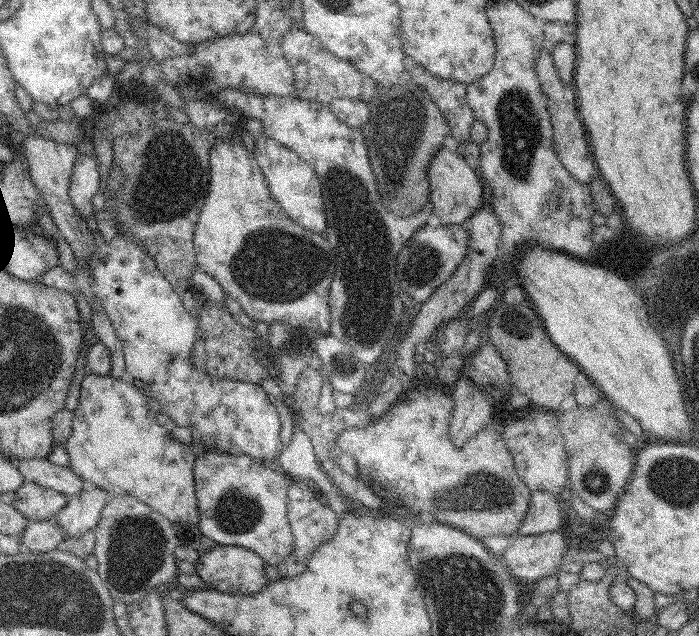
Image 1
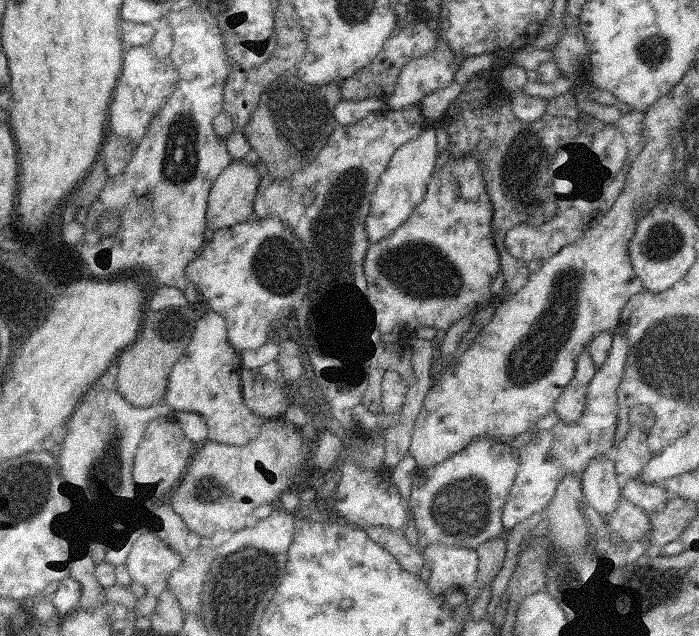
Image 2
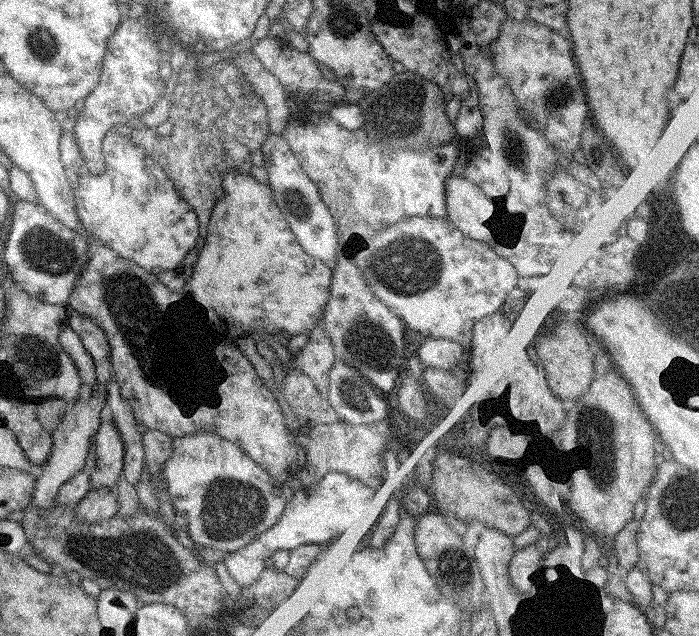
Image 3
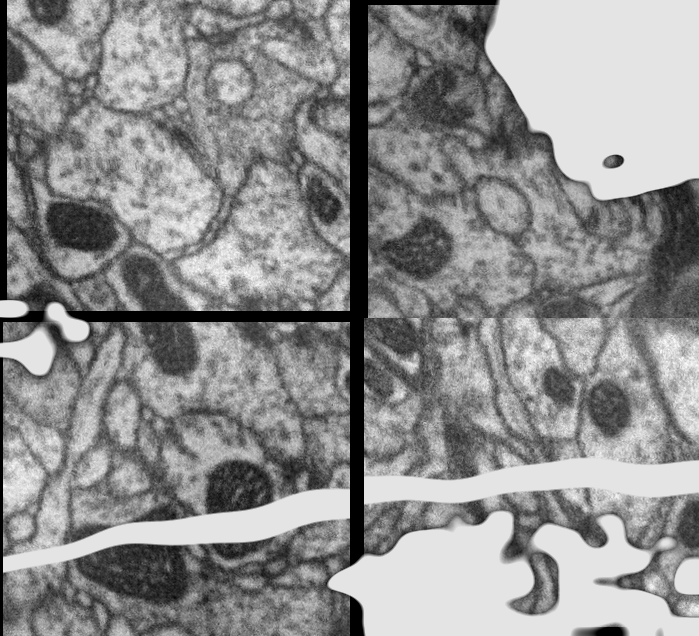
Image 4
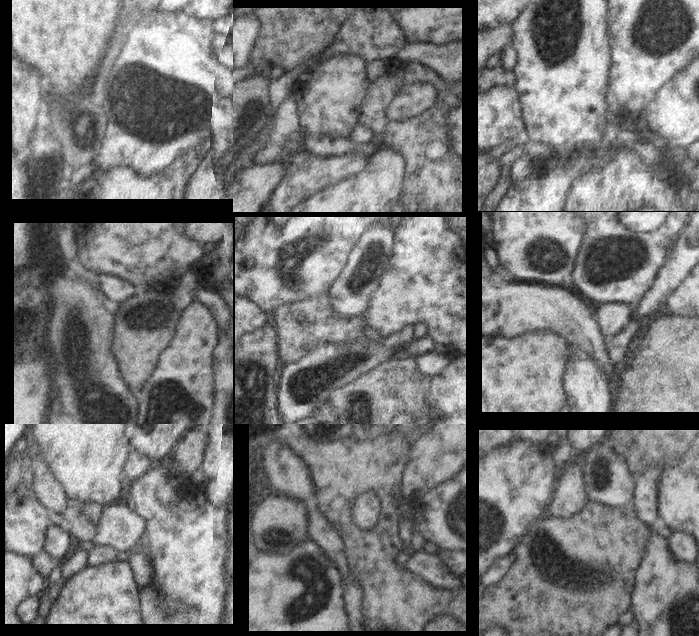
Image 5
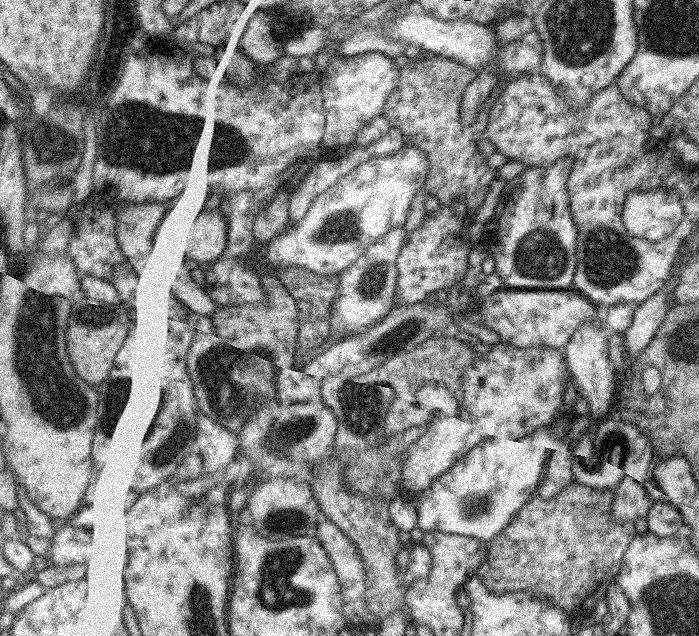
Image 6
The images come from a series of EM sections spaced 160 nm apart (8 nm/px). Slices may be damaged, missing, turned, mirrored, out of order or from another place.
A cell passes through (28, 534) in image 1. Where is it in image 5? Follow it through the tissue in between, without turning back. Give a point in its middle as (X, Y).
(568, 499)

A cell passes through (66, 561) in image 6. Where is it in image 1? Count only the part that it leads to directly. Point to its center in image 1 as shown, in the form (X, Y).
(531, 558)

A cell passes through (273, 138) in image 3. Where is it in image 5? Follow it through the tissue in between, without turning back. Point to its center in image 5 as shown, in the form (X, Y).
(350, 294)

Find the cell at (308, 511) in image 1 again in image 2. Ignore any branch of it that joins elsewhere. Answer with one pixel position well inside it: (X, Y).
(393, 540)

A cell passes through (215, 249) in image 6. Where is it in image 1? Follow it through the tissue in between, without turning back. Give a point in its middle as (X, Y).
(455, 190)

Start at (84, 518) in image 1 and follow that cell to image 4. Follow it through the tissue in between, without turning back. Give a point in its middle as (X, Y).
(122, 412)

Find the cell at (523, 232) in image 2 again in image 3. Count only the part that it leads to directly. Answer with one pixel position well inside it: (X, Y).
(132, 206)

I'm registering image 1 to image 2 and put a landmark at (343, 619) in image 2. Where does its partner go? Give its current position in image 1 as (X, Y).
(355, 619)

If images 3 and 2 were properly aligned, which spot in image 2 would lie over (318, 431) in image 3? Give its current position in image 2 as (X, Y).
(379, 425)

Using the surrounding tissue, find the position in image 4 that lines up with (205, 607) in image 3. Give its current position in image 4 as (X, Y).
(214, 621)

